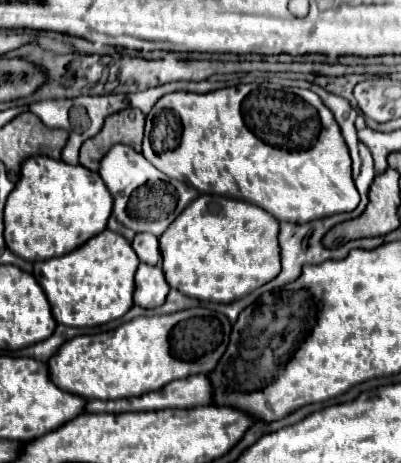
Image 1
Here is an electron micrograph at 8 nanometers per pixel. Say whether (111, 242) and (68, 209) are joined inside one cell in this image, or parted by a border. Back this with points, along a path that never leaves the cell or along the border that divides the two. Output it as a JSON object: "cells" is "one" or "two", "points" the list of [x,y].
{"cells":"two","points":[[33,261],[49,260],[50,258],[69,254],[82,246],[82,244],[85,244],[90,238],[96,236],[96,234],[107,229]]}

